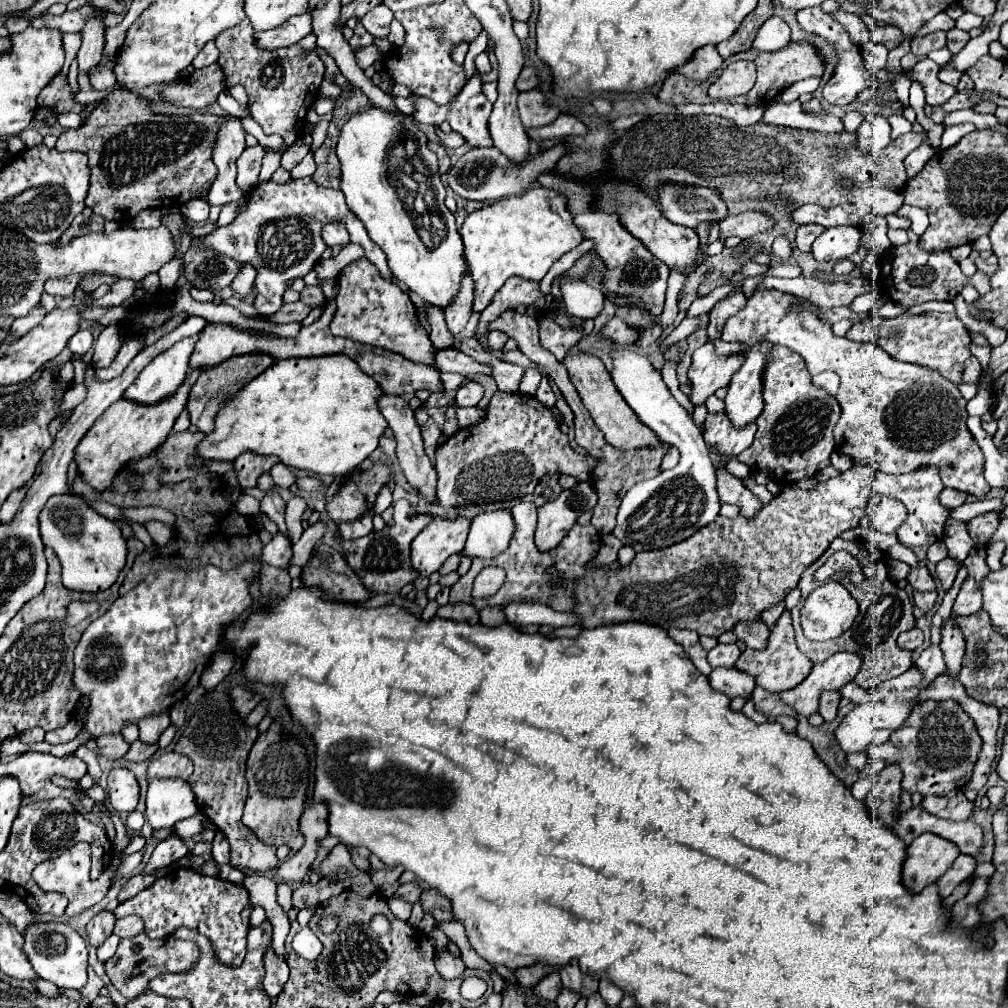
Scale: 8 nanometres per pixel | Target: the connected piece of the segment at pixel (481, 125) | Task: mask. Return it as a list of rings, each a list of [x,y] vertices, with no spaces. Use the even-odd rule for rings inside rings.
[[[475,70],[475,74],[469,80],[469,86],[463,88],[463,92],[459,92],[459,96],[455,100],[451,100],[449,104],[435,104],[429,98],[423,96],[409,96],[409,100],[413,102],[415,114],[413,118],[417,118],[419,124],[431,124],[431,126],[439,126],[441,122],[449,122],[451,128],[455,132],[459,132],[471,146],[491,146],[491,136],[487,132],[487,118],[491,114],[491,102],[485,98],[483,90],[481,90],[483,82],[481,82],[481,74]]]

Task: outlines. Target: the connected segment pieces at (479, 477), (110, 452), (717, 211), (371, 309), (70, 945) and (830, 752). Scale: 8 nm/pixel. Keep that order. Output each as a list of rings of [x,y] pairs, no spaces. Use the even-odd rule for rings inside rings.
[[[497,392],[487,408],[487,418],[467,430],[459,430],[437,448],[439,500],[445,506],[483,504],[495,500],[513,500],[531,494],[543,474],[571,474],[577,480],[593,478],[599,460],[589,454],[577,454],[567,442],[567,434],[557,428],[551,410],[535,396]]]
[[[191,368],[183,384],[171,396],[167,396],[167,400],[161,400],[157,404],[143,406],[127,398],[119,398],[117,402],[113,402],[111,408],[107,408],[107,412],[103,412],[103,416],[99,416],[99,420],[91,426],[91,432],[87,432],[87,436],[83,436],[83,440],[79,442],[75,460],[85,482],[93,488],[107,488],[107,484],[111,484],[111,476],[115,476],[115,472],[119,472],[119,468],[127,460],[145,456],[147,452],[159,448],[173,430],[177,416],[185,410],[187,394],[201,372],[203,368]]]
[[[663,188],[663,200],[659,204],[667,220],[691,228],[703,220],[723,220],[729,212],[711,188]]]
[[[359,258],[347,264],[339,274],[337,284],[339,284],[339,292],[335,296],[337,312],[329,324],[333,336],[373,344],[403,354],[413,362],[431,364],[431,354],[435,352],[435,348],[431,344],[429,332],[419,322],[419,314],[407,292],[403,292],[395,282],[381,278],[379,270],[367,258]]]
[[[37,922],[23,934],[23,938],[23,952],[27,952],[31,966],[43,980],[53,982],[57,988],[63,990],[81,990],[87,984],[87,942],[65,922]]]
[[[843,706],[835,718],[835,722],[825,722],[821,726],[811,726],[809,720],[801,714],[797,714],[797,734],[803,736],[805,740],[809,740],[815,748],[815,752],[819,754],[819,758],[827,764],[827,768],[847,786],[851,786],[857,778],[859,772],[855,768],[847,766],[847,752],[843,752],[839,748],[839,744],[835,742],[835,730],[841,724],[841,714],[845,714],[847,708]]]

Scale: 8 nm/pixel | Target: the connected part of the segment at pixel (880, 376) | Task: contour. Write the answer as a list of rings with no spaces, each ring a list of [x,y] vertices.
[[[757,290],[743,310],[727,320],[721,340],[725,342],[747,342],[757,344],[759,340],[771,340],[775,344],[787,346],[793,352],[801,354],[807,362],[811,376],[833,370],[839,374],[841,384],[837,392],[837,402],[841,406],[841,418],[835,426],[835,448],[839,454],[849,456],[855,462],[863,462],[873,466],[879,472],[887,474],[903,474],[911,472],[919,466],[935,464],[939,466],[941,480],[949,488],[957,488],[963,492],[971,492],[975,496],[985,496],[989,492],[989,484],[983,480],[983,452],[975,444],[965,420],[967,420],[967,400],[961,396],[959,388],[943,378],[939,372],[931,368],[923,368],[919,364],[899,362],[877,344],[867,342],[851,342],[847,338],[839,338],[831,334],[831,326],[817,312],[809,310],[791,310],[793,296],[779,290]]]

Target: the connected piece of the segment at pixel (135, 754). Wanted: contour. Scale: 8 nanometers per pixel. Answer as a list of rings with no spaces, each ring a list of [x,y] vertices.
[[[133,742],[131,744],[131,748],[127,750],[127,754],[123,756],[123,760],[129,760],[129,762],[147,762],[147,760],[151,760],[153,758],[153,754],[157,752],[157,744],[151,744],[151,746],[147,746],[147,744],[143,744],[143,742]]]

